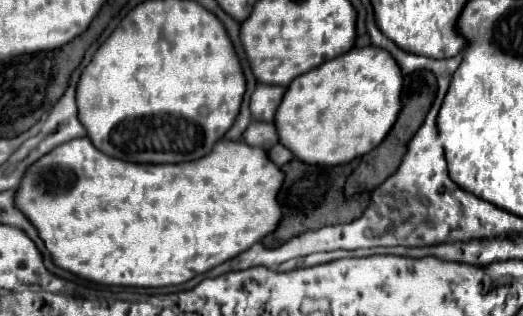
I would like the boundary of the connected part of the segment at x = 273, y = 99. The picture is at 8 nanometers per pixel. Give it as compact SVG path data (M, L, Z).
M257 84L255 92L251 94L251 118L259 122L273 122L275 110L285 94L285 88L271 86L271 84Z

